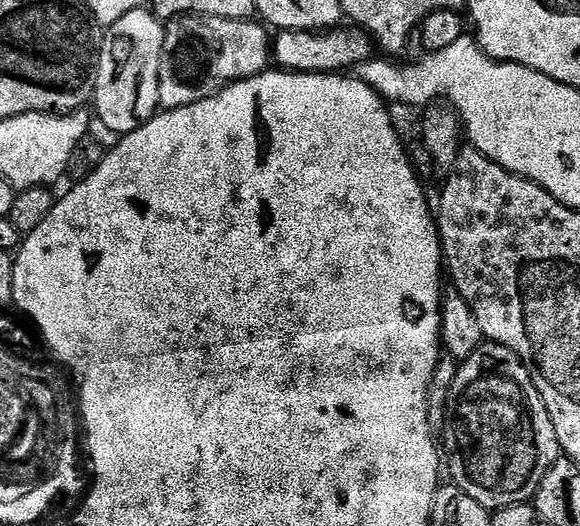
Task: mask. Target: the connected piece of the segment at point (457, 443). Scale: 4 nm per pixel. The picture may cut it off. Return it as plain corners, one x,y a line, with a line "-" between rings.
485,342
470,354
470,358
459,361
457,368
460,369
455,369
442,409
442,452
446,457
447,475
448,472
452,475
449,476
451,483
489,510
529,503
535,497
546,470
561,459
562,453
554,422
550,422
550,414
526,366
513,352
506,350
506,346

